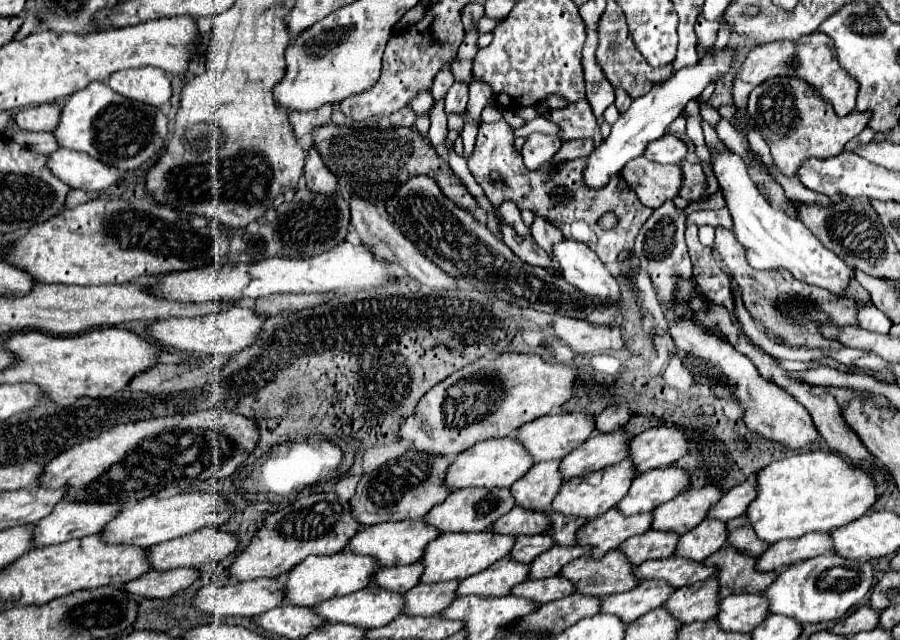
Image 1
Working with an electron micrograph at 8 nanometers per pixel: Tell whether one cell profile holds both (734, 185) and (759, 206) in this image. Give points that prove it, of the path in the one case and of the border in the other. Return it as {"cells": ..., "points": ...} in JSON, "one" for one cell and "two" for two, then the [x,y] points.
{"cells":"one","points":[[748,199]]}

